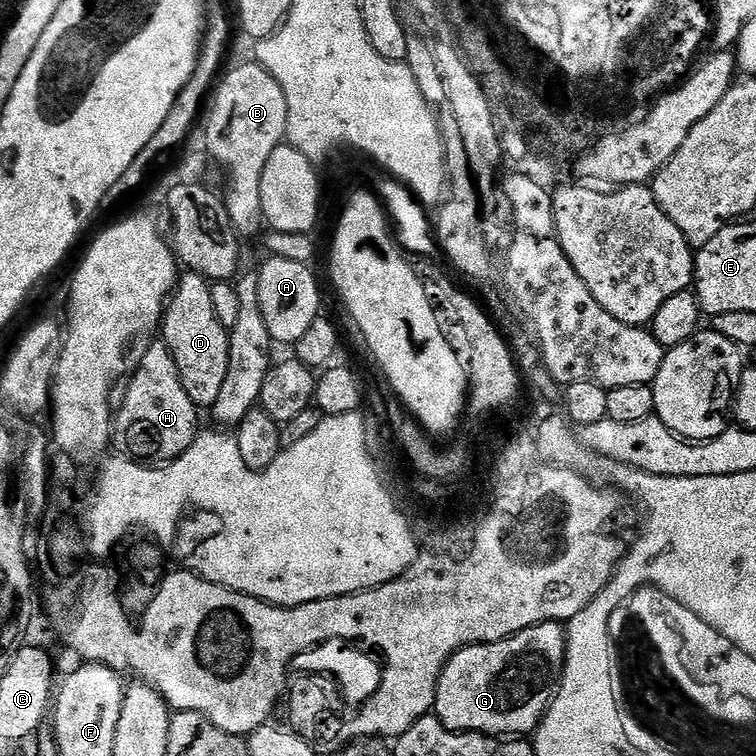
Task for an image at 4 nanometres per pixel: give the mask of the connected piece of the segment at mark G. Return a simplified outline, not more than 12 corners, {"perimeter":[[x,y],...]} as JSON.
{"perimeter":[[565,625],[461,648],[436,683],[451,732],[535,733]]}

